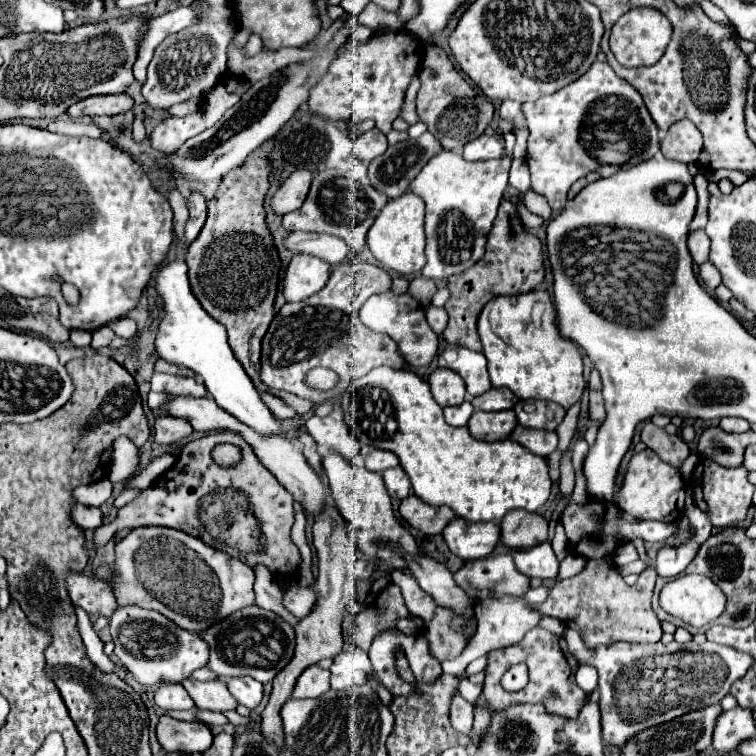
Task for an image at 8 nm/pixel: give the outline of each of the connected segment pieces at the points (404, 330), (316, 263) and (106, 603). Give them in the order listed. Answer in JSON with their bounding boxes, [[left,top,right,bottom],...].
[[361,292,439,368],[283,254,331,302],[67,572,117,618]]

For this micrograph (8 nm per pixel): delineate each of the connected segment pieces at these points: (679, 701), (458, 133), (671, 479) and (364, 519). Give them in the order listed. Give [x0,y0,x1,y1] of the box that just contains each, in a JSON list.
[[565,630,753,746],[417,46,493,150],[613,448,685,522],[323,452,417,570]]

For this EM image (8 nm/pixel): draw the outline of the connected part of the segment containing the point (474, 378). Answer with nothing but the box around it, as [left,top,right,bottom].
[439,346,491,396]

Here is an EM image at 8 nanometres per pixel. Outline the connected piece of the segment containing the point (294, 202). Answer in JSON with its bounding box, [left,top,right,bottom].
[271,170,313,216]

